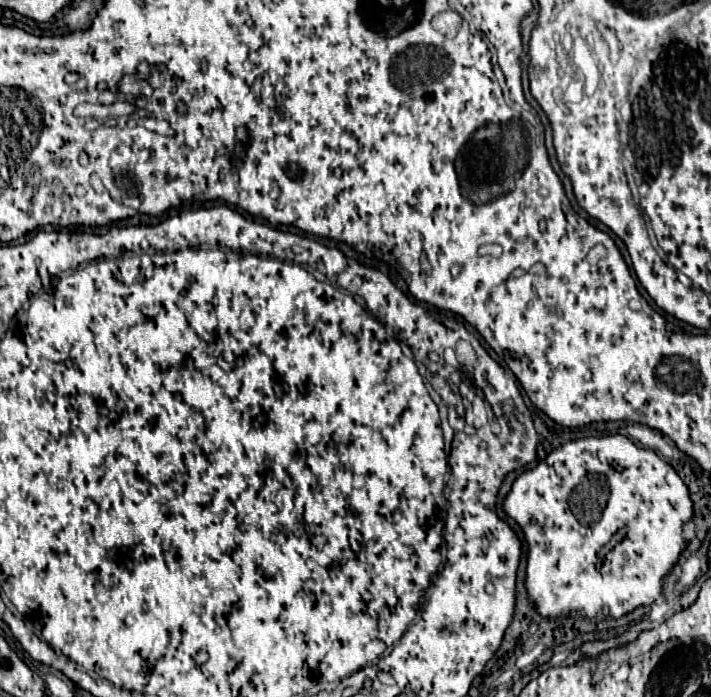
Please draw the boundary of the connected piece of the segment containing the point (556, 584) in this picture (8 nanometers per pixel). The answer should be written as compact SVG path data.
M616 434L566 442L550 452L536 468L516 478L504 510L526 534L526 590L536 610L542 616L584 612L588 618L602 620L606 618L602 612L618 618L638 606L652 604L662 594L662 578L686 546L682 522L692 518L692 500L686 484L654 450L640 448L630 438Z

